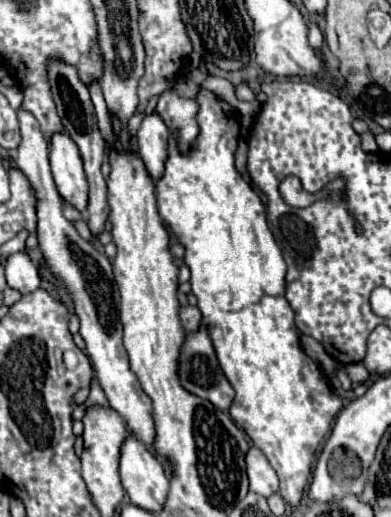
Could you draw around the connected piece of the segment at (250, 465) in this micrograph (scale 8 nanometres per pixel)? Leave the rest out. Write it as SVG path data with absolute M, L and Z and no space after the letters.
M249 447L245 455L245 463L247 463L249 491L259 493L263 497L269 497L279 491L279 477L257 447Z

